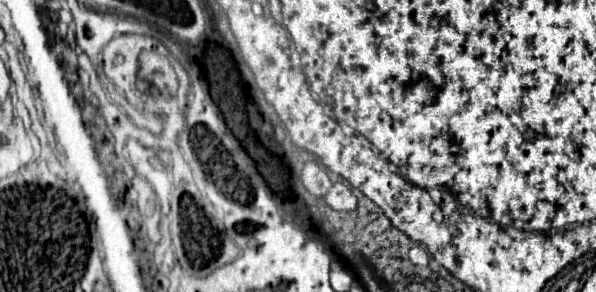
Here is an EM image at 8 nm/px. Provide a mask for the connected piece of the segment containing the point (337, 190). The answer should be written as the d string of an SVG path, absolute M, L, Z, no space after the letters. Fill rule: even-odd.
M342 182L334 184L334 186L328 190L328 194L324 196L324 200L326 200L326 204L332 206L334 210L354 210L354 208L356 208L356 196L354 196L352 190L350 190L346 184L342 184Z

